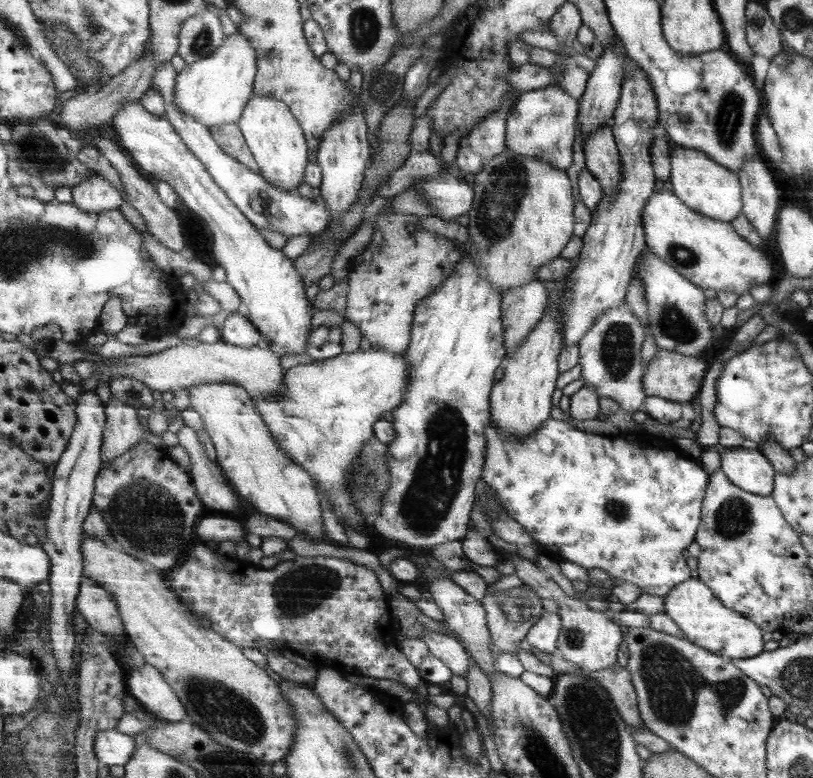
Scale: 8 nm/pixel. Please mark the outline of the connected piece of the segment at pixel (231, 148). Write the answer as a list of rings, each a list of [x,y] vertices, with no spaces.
[[[223,125],[213,128],[211,131],[220,147],[229,156],[236,157],[237,160],[241,161],[241,164],[248,166],[253,172],[260,172],[255,155],[238,125]]]

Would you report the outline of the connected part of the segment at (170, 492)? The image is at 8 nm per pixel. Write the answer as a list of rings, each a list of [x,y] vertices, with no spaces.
[[[146,440],[136,444],[131,451],[115,459],[113,463],[103,464],[101,475],[96,480],[93,504],[109,524],[115,545],[161,572],[171,571],[176,567],[193,544],[199,541],[196,530],[205,518],[203,514],[206,507],[199,497],[191,473],[177,466],[166,450]]]

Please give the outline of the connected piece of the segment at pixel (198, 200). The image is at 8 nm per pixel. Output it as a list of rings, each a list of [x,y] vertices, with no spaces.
[[[131,101],[119,108],[117,116],[109,126],[113,128],[118,143],[134,160],[134,164],[148,172],[155,174],[161,181],[168,182],[175,192],[180,196],[184,204],[195,212],[199,218],[205,220],[208,228],[213,232],[213,255],[215,261],[226,272],[226,280],[240,294],[243,309],[249,315],[250,321],[262,332],[265,343],[276,344],[285,348],[285,352],[290,354],[290,362],[300,363],[306,361],[309,335],[312,334],[311,317],[315,309],[313,304],[309,307],[307,294],[305,294],[305,283],[295,267],[296,262],[289,259],[283,249],[272,248],[267,244],[267,238],[263,237],[248,216],[241,212],[241,209],[229,198],[229,195],[216,183],[208,168],[193,154],[192,149],[181,138],[172,122],[165,117],[153,116],[144,108],[144,104],[139,101]]]

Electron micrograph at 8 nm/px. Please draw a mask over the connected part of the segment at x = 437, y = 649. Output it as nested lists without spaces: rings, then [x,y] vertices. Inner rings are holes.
[[[426,632],[420,636],[429,654],[438,658],[455,676],[466,676],[469,656],[456,639],[438,632]]]

